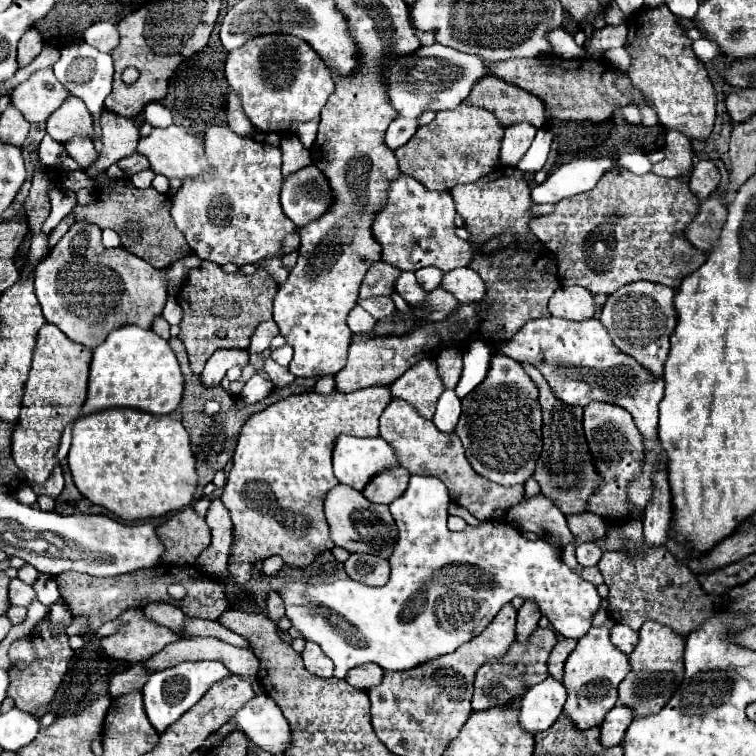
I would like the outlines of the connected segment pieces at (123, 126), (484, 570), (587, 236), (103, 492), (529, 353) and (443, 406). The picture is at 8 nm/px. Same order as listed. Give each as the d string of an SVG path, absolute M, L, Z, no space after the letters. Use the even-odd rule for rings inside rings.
M103 108L103 118L99 124L103 130L103 148L101 148L101 154L99 154L99 160L95 162L95 166L87 170L87 174L91 178L101 174L105 168L115 164L117 160L131 156L135 152L137 140L139 140L139 130L133 124L133 120L113 114L107 108Z
M411 476L409 480L409 488L405 490L405 494L401 498L397 498L389 510L395 518L395 524L399 528L399 536L397 536L397 544L395 544L395 550L389 558L389 564L391 567L389 582L381 588L369 588L369 586L363 586L359 582L353 582L353 580L335 580L335 582L329 582L329 584L307 584L307 582L287 582L285 584L285 590L281 592L281 598L285 602L285 608L287 608L287 618L293 622L293 626L305 636L305 640L311 640L311 642L317 642L319 646L339 646L339 680L345 678L347 670L355 668L355 666L361 666L361 664L367 664L367 662L375 662L379 664L383 670L411 670L419 664L425 664L429 660L435 660L443 654L451 654L455 652L461 644L469 642L471 638L475 638L477 634L481 634L489 624L491 620L495 618L495 614L501 610L503 604L511 602L515 596L521 596L525 600L535 600L541 608L541 614L545 618L549 618L551 626L555 628L557 634L565 636L565 638L575 638L579 640L589 628L591 628L591 618L593 614L599 610L601 606L601 598L597 594L597 588L589 582L585 582L581 576L577 576L561 558L559 558L559 550L553 548L549 542L545 540L527 540L519 534L517 528L513 528L511 524L503 522L503 520L487 520L483 522L481 526L469 526L465 532L451 532L447 528L448 518L448 506L451 502L449 494L447 494L447 488L445 484L439 480L439 478L433 478L433 476Z
M621 166L609 170L597 188L565 198L549 216L531 220L531 232L555 254L561 284L579 284L593 294L613 294L625 284L647 280L677 290L689 274L701 268L707 254L685 240L685 230L697 216L697 198L679 178L661 178L653 172L637 176Z
M111 408L79 418L73 424L73 444L67 460L77 490L93 504L111 510L123 520L149 520L169 512L179 512L193 502L193 494L197 490L197 472L189 434L185 426L171 416L155 416L133 408Z
M553 316L529 320L511 340L497 346L497 354L535 366L549 382L551 392L565 404L587 406L591 400L601 400L601 402L617 404L631 412L645 440L645 460L643 460L641 476L637 476L629 486L629 502L645 510L653 492L653 484L649 478L653 474L653 464L659 458L667 464L667 454L665 450L661 450L661 442L657 436L663 380L661 378L655 380L631 356L621 354L619 348L611 344L607 328L597 318L581 320L581 322L571 322Z
M445 390L437 402L437 412L433 416L435 426L441 432L453 432L459 416L461 416L461 400L457 398L455 390Z

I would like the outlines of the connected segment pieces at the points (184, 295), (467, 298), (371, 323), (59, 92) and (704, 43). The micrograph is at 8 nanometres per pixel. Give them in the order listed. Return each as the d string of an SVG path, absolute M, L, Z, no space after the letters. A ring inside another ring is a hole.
M203 262L201 266L193 268L177 296L179 306L183 308L179 340L187 348L191 370L195 374L201 374L205 362L219 348L249 348L249 340L255 328L271 318L273 296L277 294L277 290L279 286L267 270L257 270L249 276L241 272L227 274L215 262ZM219 328L227 330L229 336L217 338L215 332Z
M459 268L447 272L441 280L441 288L451 292L459 302L477 302L485 296L485 284L471 268Z
M355 306L347 316L347 326L351 328L353 334L363 334L377 328L377 320L369 312L365 312L361 306Z
M51 68L35 72L27 82L13 90L11 104L23 112L29 122L41 124L67 100L69 90L55 78Z
M709 38L695 40L695 42L693 42L693 50L695 50L697 58L699 58L699 60L703 60L703 62L705 62L705 60L713 60L713 58L721 56L719 46L717 46L713 40L709 40Z

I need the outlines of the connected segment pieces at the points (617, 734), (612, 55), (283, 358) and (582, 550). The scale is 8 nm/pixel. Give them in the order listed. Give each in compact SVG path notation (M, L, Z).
M621 704L615 706L603 720L601 724L601 744L605 748L611 748L611 746L617 746L623 742L623 734L625 730L629 728L633 720L633 712L631 710L625 710Z
M613 48L613 50L605 52L605 58L609 62L613 62L613 66L617 66L623 72L629 68L627 64L631 64L631 56L629 56L629 52L625 48Z
M285 344L285 346L281 346L281 348L275 348L275 350L271 352L271 358L273 358L277 364L287 366L287 364L291 362L291 358L293 358L293 348L291 348L289 344Z
M585 542L577 546L577 562L581 566L597 566L601 556L603 556L603 550L593 542Z

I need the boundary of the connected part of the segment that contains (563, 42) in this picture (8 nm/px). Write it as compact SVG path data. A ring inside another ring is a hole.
M563 27L552 30L547 39L550 42L553 53L564 60L585 58L587 52L583 46L575 43L574 37ZM581 54L581 56L579 56Z

